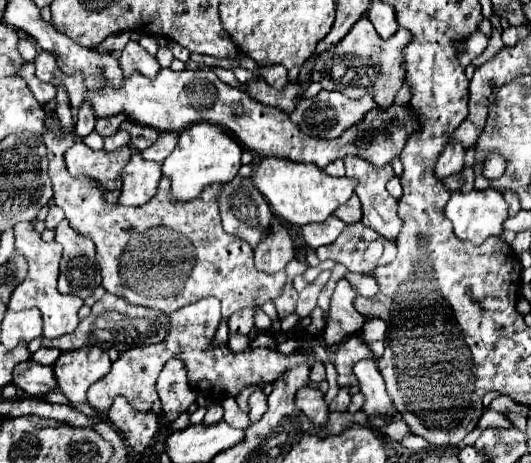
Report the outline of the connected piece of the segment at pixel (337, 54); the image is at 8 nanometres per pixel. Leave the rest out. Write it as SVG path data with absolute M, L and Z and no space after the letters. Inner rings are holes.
M362 16L332 50L326 50L314 58L312 72L310 72L310 60L300 68L298 84L308 86L312 82L320 82L324 90L338 90L350 98L362 98L368 94L376 100L378 106L384 108L394 102L394 96L404 82L406 66L402 50L410 40L412 34L406 32L406 28L400 28L394 36L382 40L374 30L374 26L370 24L370 20Z

